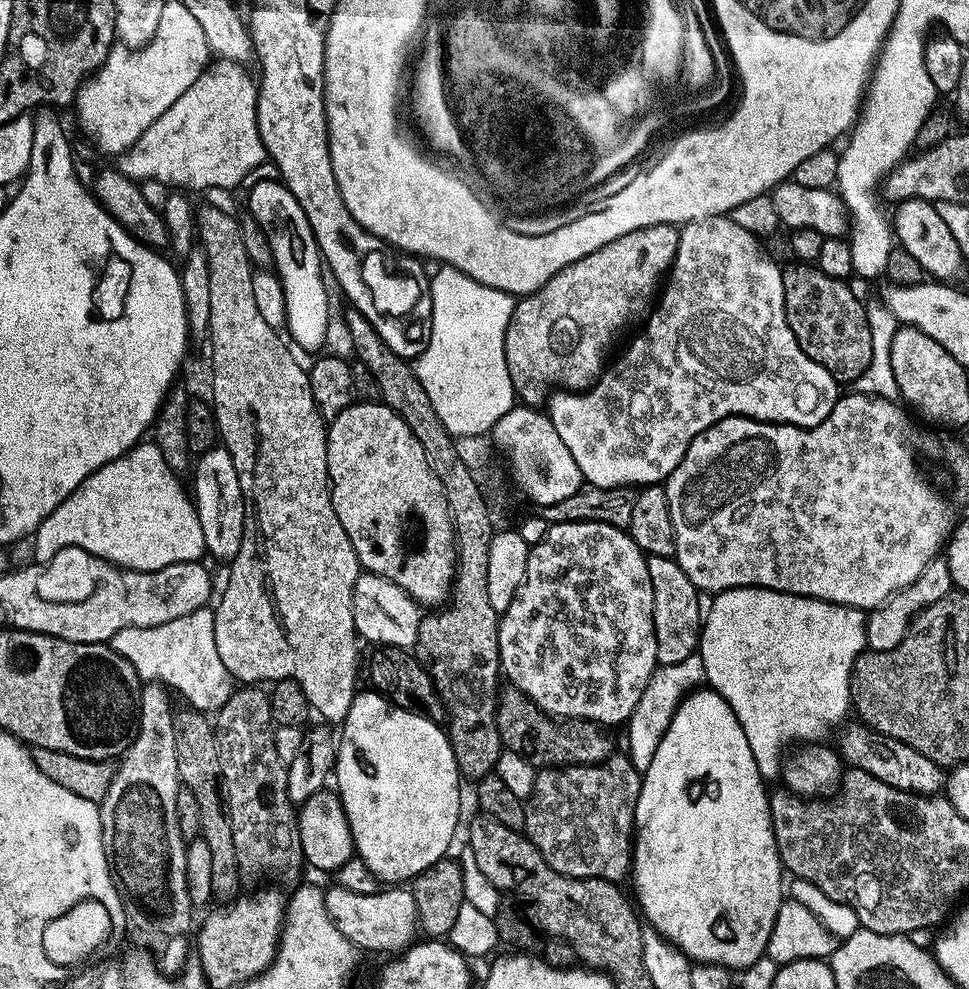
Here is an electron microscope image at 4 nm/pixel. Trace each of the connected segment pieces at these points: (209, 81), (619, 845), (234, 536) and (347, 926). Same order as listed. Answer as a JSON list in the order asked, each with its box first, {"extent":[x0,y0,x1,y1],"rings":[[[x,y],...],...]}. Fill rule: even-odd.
[{"extent":[116,59,267,190],"rings":[[[213,59],[198,76],[198,81],[165,114],[147,127],[134,146],[119,157],[116,166],[120,172],[137,182],[154,180],[174,188],[190,190],[195,184],[205,184],[208,190],[238,185],[267,159],[267,150],[257,124],[258,86],[253,75],[251,78],[246,71],[248,70],[245,65],[230,62],[228,59]]]},{"extent":[524,753,641,882],"rings":[[[613,753],[601,764],[541,769],[524,806],[524,835],[556,873],[620,882],[631,869],[641,771],[625,753]]]},{"extent":[194,446,246,562],"rings":[[[217,446],[217,448],[212,448],[209,452],[204,452],[200,456],[200,461],[195,461],[194,472],[196,468],[196,496],[194,492],[194,503],[196,505],[196,513],[198,514],[198,522],[202,522],[202,534],[206,538],[206,546],[208,547],[207,555],[209,557],[213,556],[216,560],[225,560],[225,562],[231,562],[234,560],[235,556],[239,552],[239,548],[242,546],[243,542],[243,532],[246,521],[246,503],[244,499],[244,494],[242,486],[239,485],[238,480],[238,470],[234,470],[234,458],[230,458],[230,450],[223,446]]]},{"extent":[324,886,418,953],"rings":[[[332,886],[325,891],[324,901],[334,926],[338,926],[338,930],[342,930],[357,949],[395,953],[407,949],[413,943],[412,935],[417,935],[418,917],[411,887],[388,886],[372,894],[356,894],[352,890]]]}]

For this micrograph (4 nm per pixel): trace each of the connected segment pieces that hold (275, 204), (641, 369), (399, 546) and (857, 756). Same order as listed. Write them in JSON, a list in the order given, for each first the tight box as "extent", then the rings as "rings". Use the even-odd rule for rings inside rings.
[{"extent":[246,179,328,349],"rings":[[[279,179],[260,180],[248,192],[246,210],[268,233],[269,246],[274,254],[275,263],[277,265],[279,263],[288,264],[289,276],[286,276],[286,307],[288,309],[286,332],[290,340],[290,335],[292,335],[293,341],[291,340],[291,343],[297,349],[322,347],[324,339],[328,336],[328,292],[324,289],[323,278],[320,277],[320,268],[322,272],[320,247],[314,238],[314,230],[310,230],[310,222],[306,222],[306,214],[302,214],[302,206],[298,206],[298,198],[294,198],[294,194],[290,194],[288,187]]]},{"extent":[546,214,842,490],"rings":[[[728,214],[688,221],[680,228],[676,256],[663,281],[662,291],[646,323],[642,326],[645,327],[633,338],[626,354],[613,363],[611,361],[601,371],[592,387],[580,391],[558,390],[551,396],[548,408],[546,407],[547,415],[550,416],[555,430],[558,431],[558,436],[573,455],[574,462],[578,463],[579,472],[583,474],[589,485],[611,490],[633,486],[632,484],[649,486],[663,483],[681,463],[693,438],[704,433],[710,426],[716,425],[718,421],[725,420],[726,417],[747,416],[749,419],[774,424],[794,424],[797,428],[812,428],[815,424],[820,424],[831,417],[832,411],[835,410],[842,396],[841,385],[832,379],[830,370],[818,366],[818,362],[811,360],[802,350],[802,346],[798,346],[798,338],[794,338],[794,330],[790,330],[784,313],[781,265],[774,264],[764,256],[763,250],[756,245],[756,241],[758,241],[757,237],[753,233],[738,226]]]},{"extent":[327,402,454,606],"rings":[[[353,402],[349,404],[346,410],[342,410],[342,414],[338,414],[330,420],[327,430],[328,478],[333,508],[338,516],[338,522],[342,522],[342,530],[346,530],[346,534],[354,546],[356,557],[360,559],[361,569],[402,586],[402,590],[406,590],[421,606],[427,606],[427,604],[436,604],[432,606],[443,605],[449,599],[454,575],[454,529],[452,516],[448,513],[448,503],[442,490],[442,482],[438,482],[438,478],[430,470],[430,466],[426,462],[426,454],[422,450],[418,438],[412,433],[408,423],[397,414],[396,409],[383,402]]]},{"extent":[844,726,946,797],"rings":[[[855,726],[844,736],[844,756],[853,768],[861,768],[874,778],[894,786],[899,792],[919,794],[921,797],[931,797],[939,793],[946,784],[946,772],[935,760],[926,758],[918,750],[914,750],[909,744],[903,744],[900,740],[889,740],[888,737],[879,735],[871,728]]]}]

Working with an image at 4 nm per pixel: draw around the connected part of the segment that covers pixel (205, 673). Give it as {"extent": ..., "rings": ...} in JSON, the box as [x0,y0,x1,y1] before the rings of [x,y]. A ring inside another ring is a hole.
{"extent":[108,606,234,712],"rings":[[[205,606],[190,615],[152,628],[127,627],[108,641],[115,655],[126,658],[144,682],[159,682],[178,690],[193,709],[216,712],[234,690],[231,676],[214,646],[214,610]]]}

